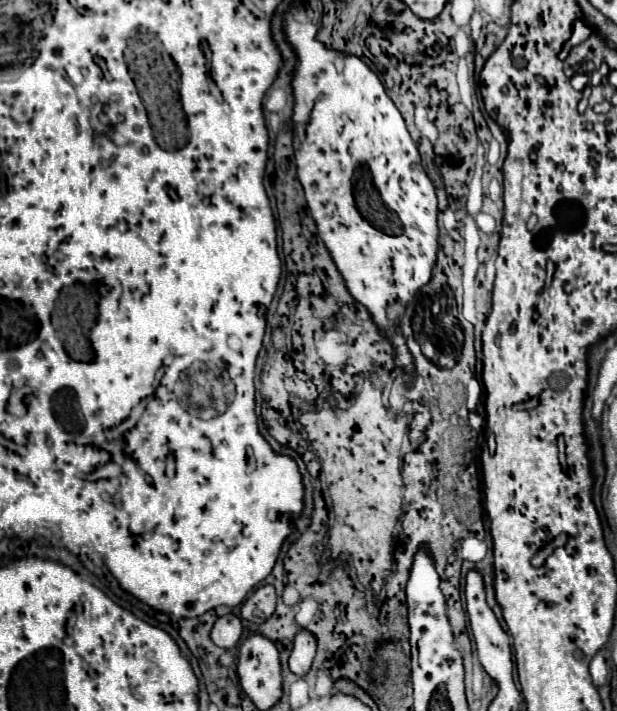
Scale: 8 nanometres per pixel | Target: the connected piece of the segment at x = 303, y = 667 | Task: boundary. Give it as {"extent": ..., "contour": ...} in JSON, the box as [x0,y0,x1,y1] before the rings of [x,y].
{"extent":[290,630,316,676],"contour":[[[300,630],[294,640],[294,650],[290,654],[290,670],[298,676],[304,676],[314,662],[314,654],[316,654],[316,638],[308,630]]]}

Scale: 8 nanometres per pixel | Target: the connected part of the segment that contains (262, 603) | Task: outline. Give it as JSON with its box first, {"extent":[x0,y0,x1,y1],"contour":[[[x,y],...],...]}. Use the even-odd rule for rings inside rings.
{"extent":[242,586,276,624],"contour":[[[274,586],[258,588],[244,604],[242,604],[242,618],[264,624],[276,610],[276,590]]]}

